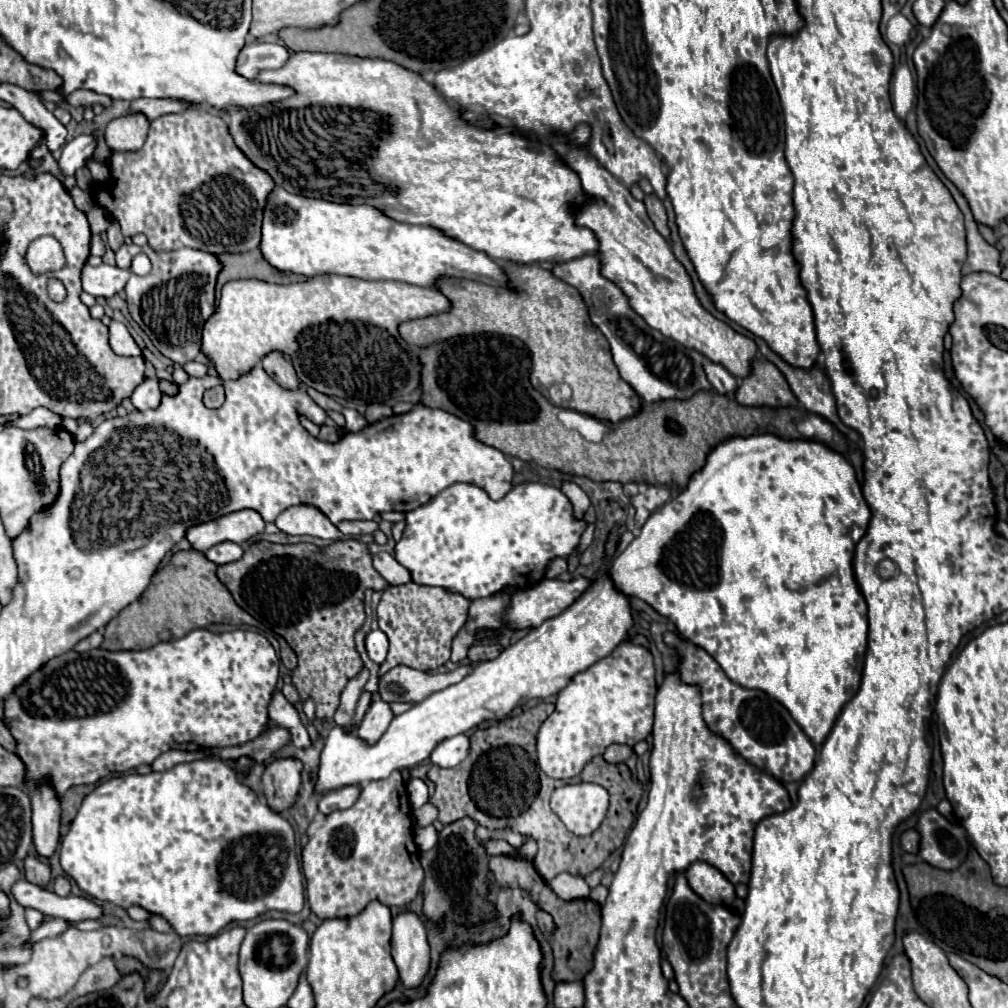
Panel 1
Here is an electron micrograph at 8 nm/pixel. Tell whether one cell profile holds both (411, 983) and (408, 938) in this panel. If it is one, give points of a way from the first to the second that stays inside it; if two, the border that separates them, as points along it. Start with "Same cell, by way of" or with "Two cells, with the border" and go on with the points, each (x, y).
Same cell, by way of (407, 977)

